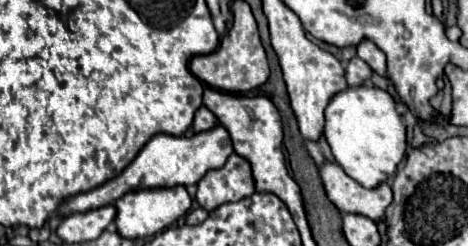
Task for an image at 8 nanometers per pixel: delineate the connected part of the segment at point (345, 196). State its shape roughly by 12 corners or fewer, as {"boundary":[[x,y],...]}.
{"boundary":[[334,161],[322,163],[328,199],[342,213],[384,219],[388,183],[366,189]]}

